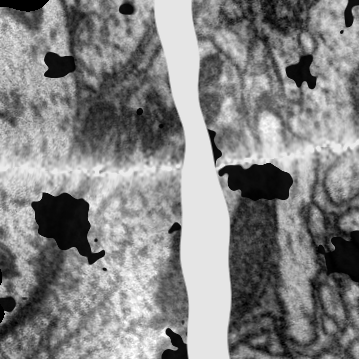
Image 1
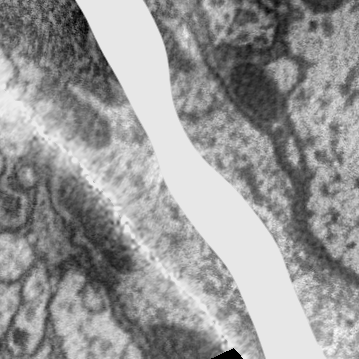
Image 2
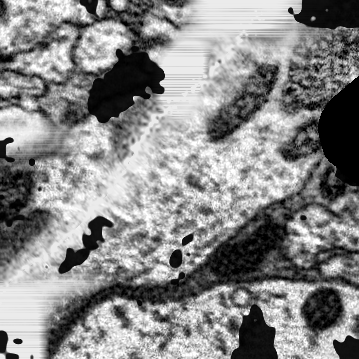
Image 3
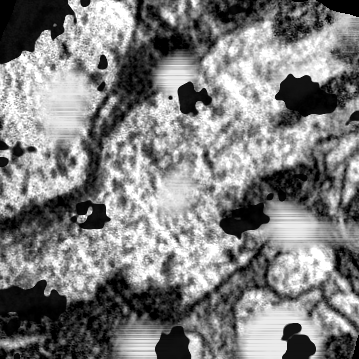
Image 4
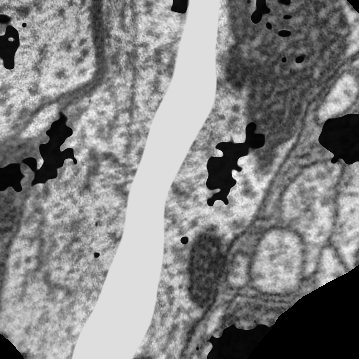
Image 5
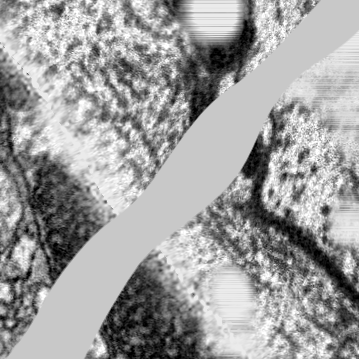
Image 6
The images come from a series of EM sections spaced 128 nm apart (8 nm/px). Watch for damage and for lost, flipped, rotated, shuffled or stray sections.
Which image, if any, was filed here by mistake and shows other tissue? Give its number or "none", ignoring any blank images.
none

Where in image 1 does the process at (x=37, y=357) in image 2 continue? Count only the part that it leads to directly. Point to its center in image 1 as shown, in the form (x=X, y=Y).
(x=334, y=305)

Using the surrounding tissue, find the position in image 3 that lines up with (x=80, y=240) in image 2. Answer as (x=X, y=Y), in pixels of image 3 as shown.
(x=106, y=131)

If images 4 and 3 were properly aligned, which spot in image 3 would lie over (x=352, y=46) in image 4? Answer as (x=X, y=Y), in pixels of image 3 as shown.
(x=325, y=65)

